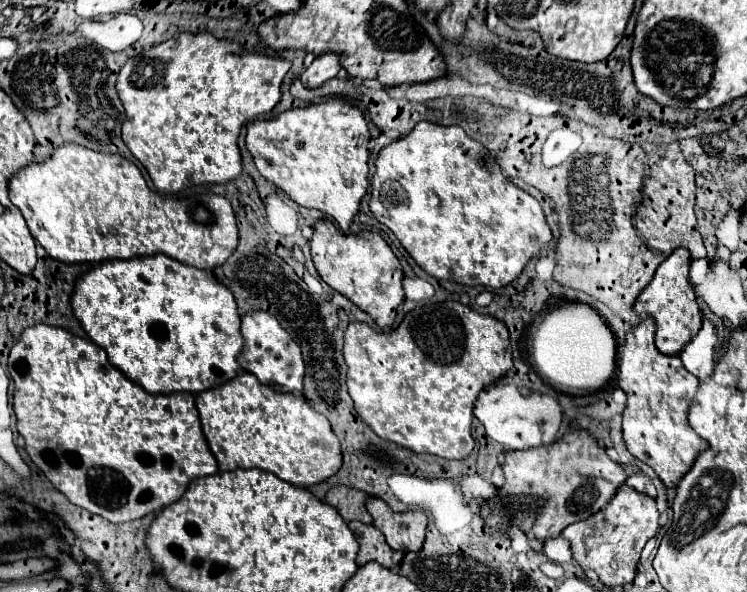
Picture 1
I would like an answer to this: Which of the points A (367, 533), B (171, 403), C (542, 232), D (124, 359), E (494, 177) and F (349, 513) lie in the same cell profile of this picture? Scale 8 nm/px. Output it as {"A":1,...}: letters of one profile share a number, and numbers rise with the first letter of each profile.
{"A":1,"B":2,"C":3,"D":4,"E":3,"F":5}

